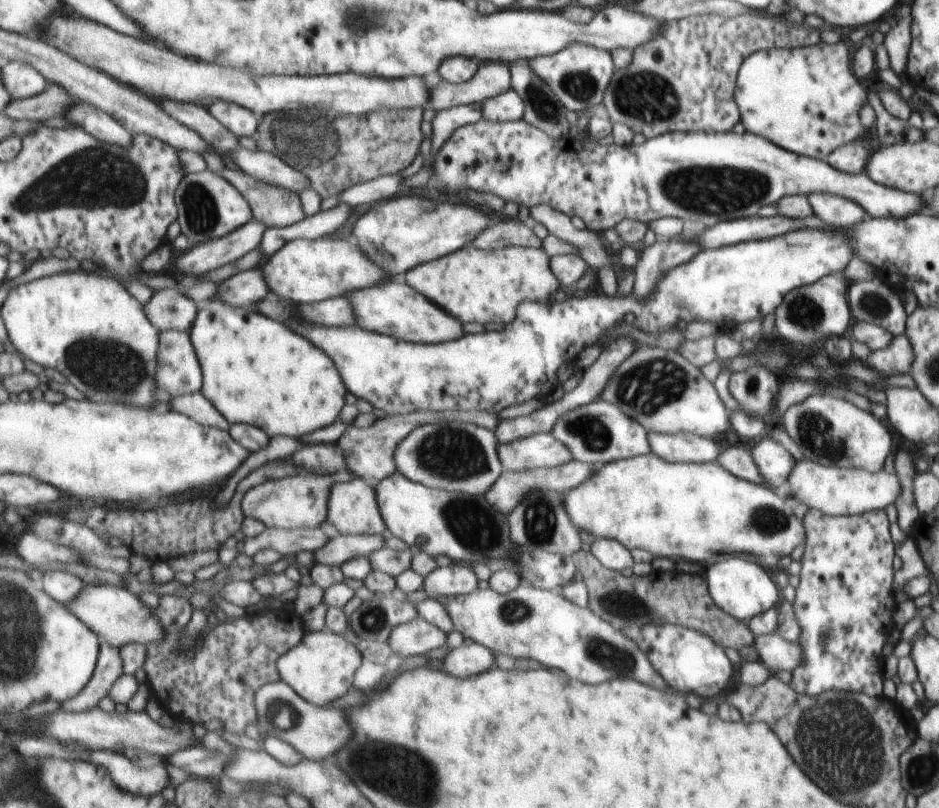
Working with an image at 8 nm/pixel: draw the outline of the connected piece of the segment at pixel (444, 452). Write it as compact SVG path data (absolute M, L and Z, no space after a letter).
M449 420L440 423L422 424L413 428L393 452L395 471L411 482L417 482L426 487L431 487L447 492L460 492L465 496L478 497L483 495L502 472L502 463L499 462L497 439L494 433L487 428L469 422Z

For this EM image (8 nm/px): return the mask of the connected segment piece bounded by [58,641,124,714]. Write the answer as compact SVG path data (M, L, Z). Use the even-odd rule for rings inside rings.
M109 642L101 645L97 668L89 685L77 697L67 700L59 706L58 711L87 712L97 708L99 703L107 701L109 690L115 681L124 674L121 647L111 646Z

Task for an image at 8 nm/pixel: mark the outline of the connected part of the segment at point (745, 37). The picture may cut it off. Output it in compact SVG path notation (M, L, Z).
M739 12L731 17L724 17L717 14L699 14L693 17L665 21L663 29L653 40L647 42L647 44L635 46L633 50L630 50L631 62L625 68L614 70L614 76L611 77L610 84L607 85L603 96L601 96L600 108L611 124L617 122L619 124L625 124L633 132L633 135L643 134L646 139L658 137L660 134L665 134L666 132L677 132L677 130L683 130L683 132L718 132L731 130L742 117L741 111L738 109L738 106L735 106L733 96L731 96L733 94L733 88L735 88L737 70L739 70L741 62L749 57L750 54L765 50L765 48L771 48L771 46L779 47L779 36L777 34L783 36L785 30L789 30L791 25L789 21L781 17L779 17L779 26L777 26L777 17L755 18L755 16L739 16Z

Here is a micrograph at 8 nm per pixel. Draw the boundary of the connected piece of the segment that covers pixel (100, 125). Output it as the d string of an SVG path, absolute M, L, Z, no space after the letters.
M79 104L77 108L67 110L66 120L71 120L73 125L84 128L92 137L103 142L111 142L123 148L133 146L133 136L128 128L117 122L110 114L97 110L89 104Z

